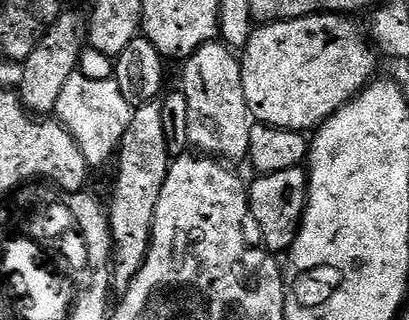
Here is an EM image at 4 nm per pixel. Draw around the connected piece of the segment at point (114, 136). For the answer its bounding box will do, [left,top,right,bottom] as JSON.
[55,73,133,169]

